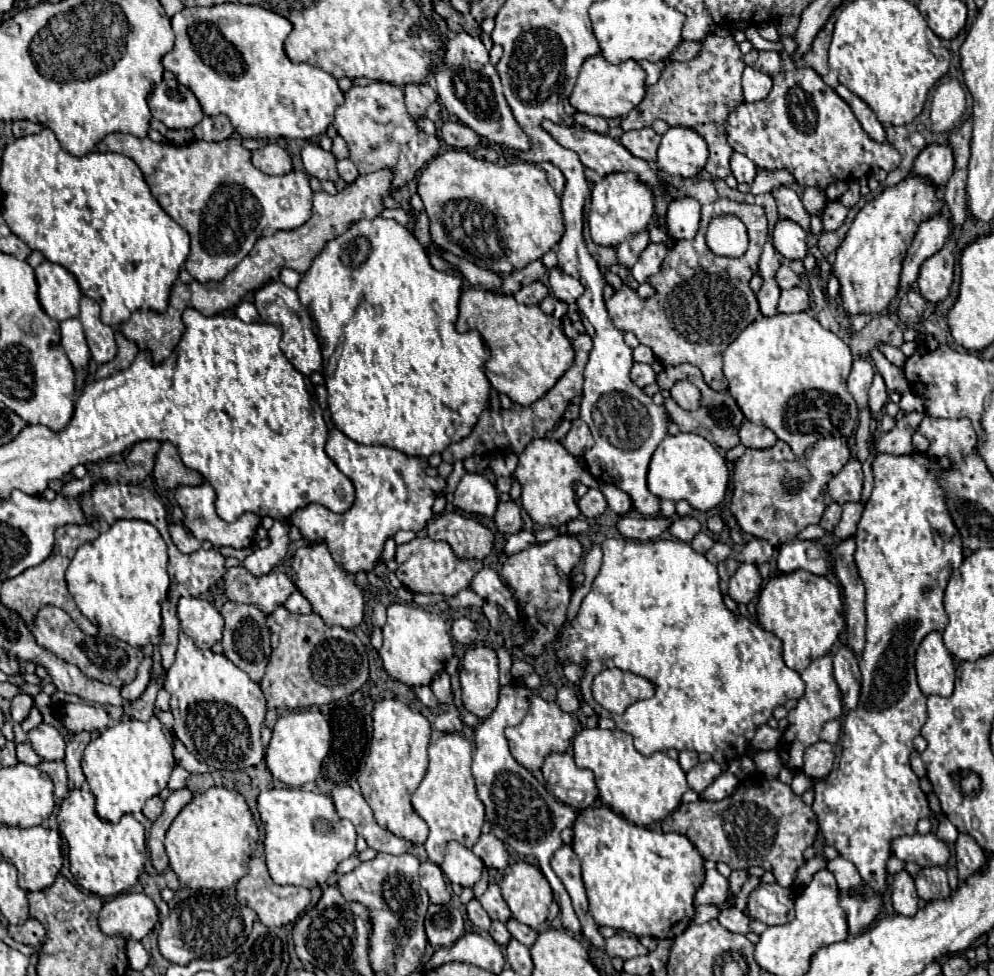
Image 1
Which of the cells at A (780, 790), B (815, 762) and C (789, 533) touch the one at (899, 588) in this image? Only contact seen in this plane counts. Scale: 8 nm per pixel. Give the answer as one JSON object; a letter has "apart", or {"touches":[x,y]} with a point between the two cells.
{"A":{"touches":[816,820]},"B":{"touches":[830,771]},"C":"apart"}

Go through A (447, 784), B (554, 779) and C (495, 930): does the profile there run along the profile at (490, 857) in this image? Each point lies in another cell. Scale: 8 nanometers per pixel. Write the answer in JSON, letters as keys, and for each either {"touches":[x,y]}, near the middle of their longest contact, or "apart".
{"A":{"touches":[476,841]},"B":"apart","C":"apart"}

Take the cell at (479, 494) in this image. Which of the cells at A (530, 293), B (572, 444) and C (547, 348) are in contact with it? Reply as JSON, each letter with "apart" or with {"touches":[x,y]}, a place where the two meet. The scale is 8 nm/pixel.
{"A":"apart","B":"apart","C":"apart"}

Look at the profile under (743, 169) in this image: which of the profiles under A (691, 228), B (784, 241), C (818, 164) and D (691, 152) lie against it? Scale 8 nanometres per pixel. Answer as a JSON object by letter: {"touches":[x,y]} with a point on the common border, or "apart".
{"A":"apart","B":"apart","C":{"touches":[748,157]},"D":"apart"}

